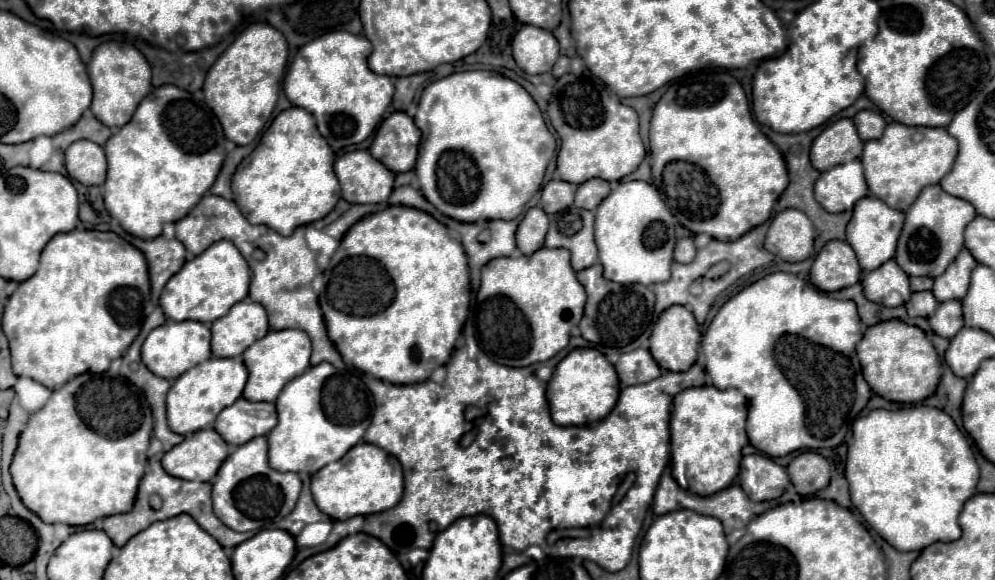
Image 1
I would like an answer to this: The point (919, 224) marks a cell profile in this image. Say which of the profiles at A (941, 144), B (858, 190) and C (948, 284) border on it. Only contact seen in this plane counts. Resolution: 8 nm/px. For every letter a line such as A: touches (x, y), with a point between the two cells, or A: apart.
A: touches (919, 193)
B: apart
C: touches (948, 264)

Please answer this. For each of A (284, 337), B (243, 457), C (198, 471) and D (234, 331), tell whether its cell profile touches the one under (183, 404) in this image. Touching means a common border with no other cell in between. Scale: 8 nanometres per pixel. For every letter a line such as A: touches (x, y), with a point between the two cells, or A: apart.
A: touches (247, 375)
B: apart
C: touches (198, 430)
D: touches (226, 357)

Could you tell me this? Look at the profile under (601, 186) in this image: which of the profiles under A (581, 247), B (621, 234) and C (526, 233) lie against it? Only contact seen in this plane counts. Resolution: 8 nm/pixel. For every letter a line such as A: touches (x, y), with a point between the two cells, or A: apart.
A: touches (583, 208)
B: touches (603, 199)
C: apart

